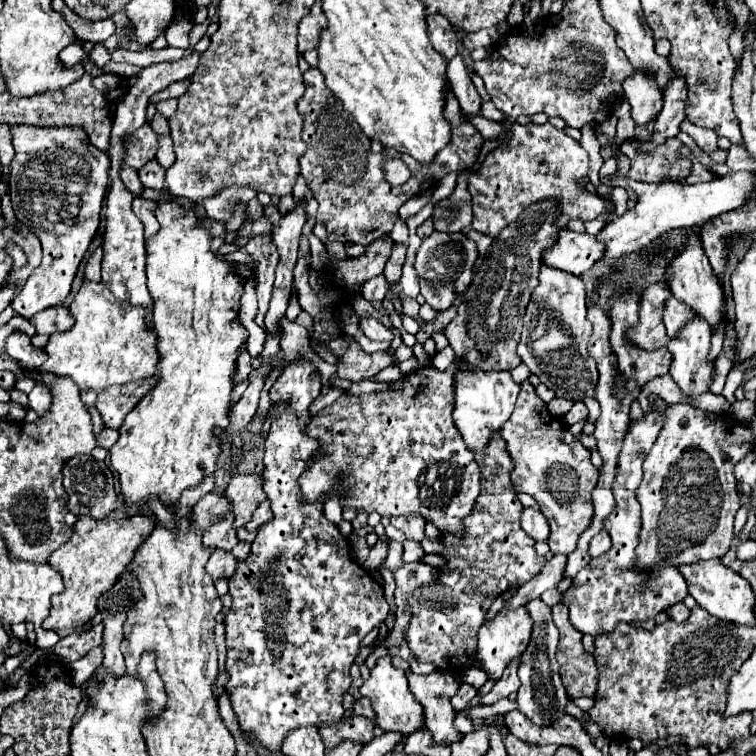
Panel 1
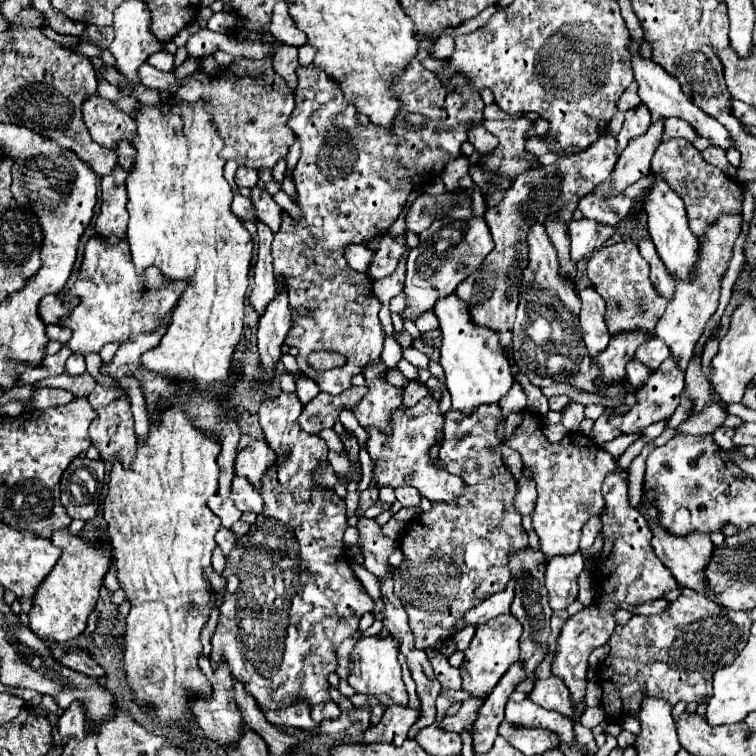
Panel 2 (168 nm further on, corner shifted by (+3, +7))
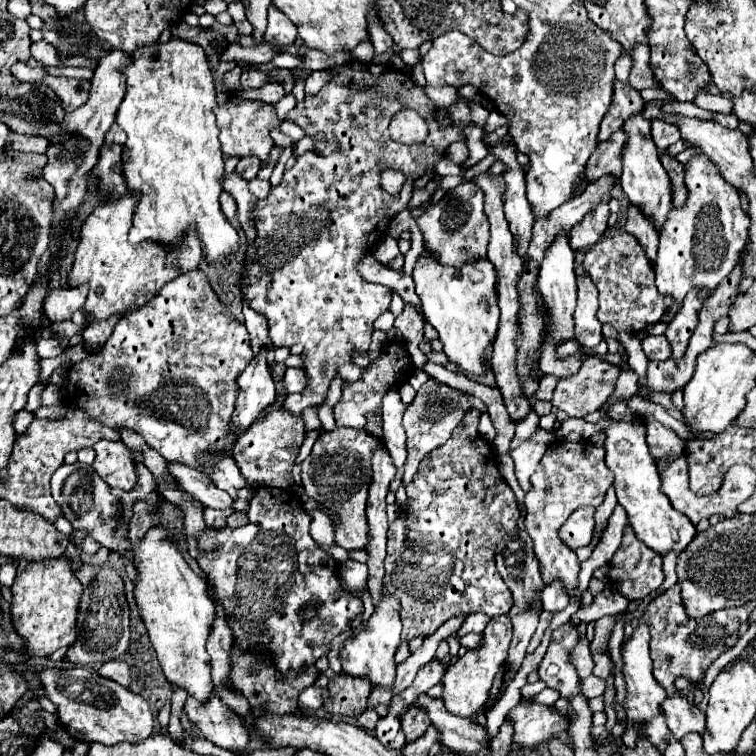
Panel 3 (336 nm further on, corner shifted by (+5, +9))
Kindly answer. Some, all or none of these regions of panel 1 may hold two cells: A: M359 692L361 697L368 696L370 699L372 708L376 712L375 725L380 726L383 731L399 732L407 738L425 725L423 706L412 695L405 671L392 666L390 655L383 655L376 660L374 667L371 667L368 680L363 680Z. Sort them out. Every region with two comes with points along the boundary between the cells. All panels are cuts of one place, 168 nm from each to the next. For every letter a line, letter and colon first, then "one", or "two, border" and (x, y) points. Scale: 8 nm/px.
A: one

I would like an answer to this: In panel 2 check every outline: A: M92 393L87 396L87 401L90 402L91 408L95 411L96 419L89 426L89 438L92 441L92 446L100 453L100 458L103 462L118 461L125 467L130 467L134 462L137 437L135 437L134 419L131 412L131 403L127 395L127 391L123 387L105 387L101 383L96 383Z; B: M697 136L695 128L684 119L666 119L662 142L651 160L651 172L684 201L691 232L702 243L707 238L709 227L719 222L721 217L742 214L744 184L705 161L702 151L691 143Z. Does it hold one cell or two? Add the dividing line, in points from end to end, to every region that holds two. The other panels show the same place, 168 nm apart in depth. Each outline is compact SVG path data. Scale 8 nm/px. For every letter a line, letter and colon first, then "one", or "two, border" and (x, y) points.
A: one
B: two, border (662, 141), (672, 137), (684, 137), (690, 141)

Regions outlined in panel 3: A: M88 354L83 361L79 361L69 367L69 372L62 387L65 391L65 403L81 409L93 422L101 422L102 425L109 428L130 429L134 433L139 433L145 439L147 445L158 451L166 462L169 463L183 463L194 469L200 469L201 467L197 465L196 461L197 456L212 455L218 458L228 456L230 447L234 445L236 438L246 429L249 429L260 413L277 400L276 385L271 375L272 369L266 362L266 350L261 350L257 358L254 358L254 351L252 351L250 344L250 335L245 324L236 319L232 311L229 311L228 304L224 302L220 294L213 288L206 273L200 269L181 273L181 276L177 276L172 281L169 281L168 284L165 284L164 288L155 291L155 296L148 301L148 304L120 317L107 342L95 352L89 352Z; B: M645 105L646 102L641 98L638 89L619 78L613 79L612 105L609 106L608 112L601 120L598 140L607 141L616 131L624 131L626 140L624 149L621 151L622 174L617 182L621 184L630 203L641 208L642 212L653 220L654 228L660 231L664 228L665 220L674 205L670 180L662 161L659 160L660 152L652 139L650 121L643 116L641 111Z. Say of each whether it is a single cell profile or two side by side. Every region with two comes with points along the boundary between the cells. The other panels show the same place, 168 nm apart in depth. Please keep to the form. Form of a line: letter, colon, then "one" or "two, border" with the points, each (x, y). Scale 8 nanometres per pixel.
A: two, border (254, 358), (236, 379), (237, 396), (231, 414), (230, 425), (232, 431), (237, 436)
B: two, border (640, 112), (626, 119), (620, 126), (621, 129)

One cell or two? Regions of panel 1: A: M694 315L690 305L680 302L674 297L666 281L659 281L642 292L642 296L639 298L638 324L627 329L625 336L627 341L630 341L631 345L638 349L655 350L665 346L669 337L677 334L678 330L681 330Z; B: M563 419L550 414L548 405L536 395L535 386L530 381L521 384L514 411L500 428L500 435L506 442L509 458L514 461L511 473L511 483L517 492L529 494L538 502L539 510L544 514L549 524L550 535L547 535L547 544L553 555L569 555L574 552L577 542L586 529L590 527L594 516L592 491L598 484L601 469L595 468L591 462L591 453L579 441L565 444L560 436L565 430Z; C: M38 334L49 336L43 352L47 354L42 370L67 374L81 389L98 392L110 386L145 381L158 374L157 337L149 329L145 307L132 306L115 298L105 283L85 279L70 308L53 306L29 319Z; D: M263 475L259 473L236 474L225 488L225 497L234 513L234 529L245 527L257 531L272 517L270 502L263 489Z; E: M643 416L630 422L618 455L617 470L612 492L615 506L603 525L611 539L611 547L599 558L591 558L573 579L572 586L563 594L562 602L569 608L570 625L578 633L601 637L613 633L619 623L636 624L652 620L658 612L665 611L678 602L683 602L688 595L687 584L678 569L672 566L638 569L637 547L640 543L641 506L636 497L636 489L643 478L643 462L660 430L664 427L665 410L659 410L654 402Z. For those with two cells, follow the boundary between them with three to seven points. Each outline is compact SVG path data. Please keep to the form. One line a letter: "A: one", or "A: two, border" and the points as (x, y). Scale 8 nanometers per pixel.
A: two, border (672, 295), (663, 302), (661, 313), (662, 324), (668, 337)
B: one
C: two, border (69, 309), (68, 311), (73, 317), (74, 323), (67, 330), (54, 332), (49, 336)
D: two, border (266, 499), (253, 510), (245, 526)
E: one

